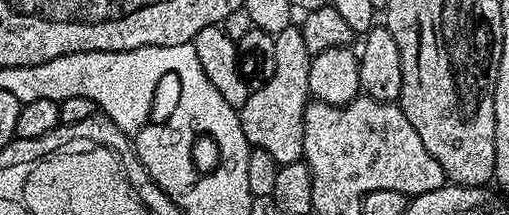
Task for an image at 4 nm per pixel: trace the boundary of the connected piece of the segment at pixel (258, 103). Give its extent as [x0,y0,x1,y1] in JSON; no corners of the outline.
[238,24,312,166]

